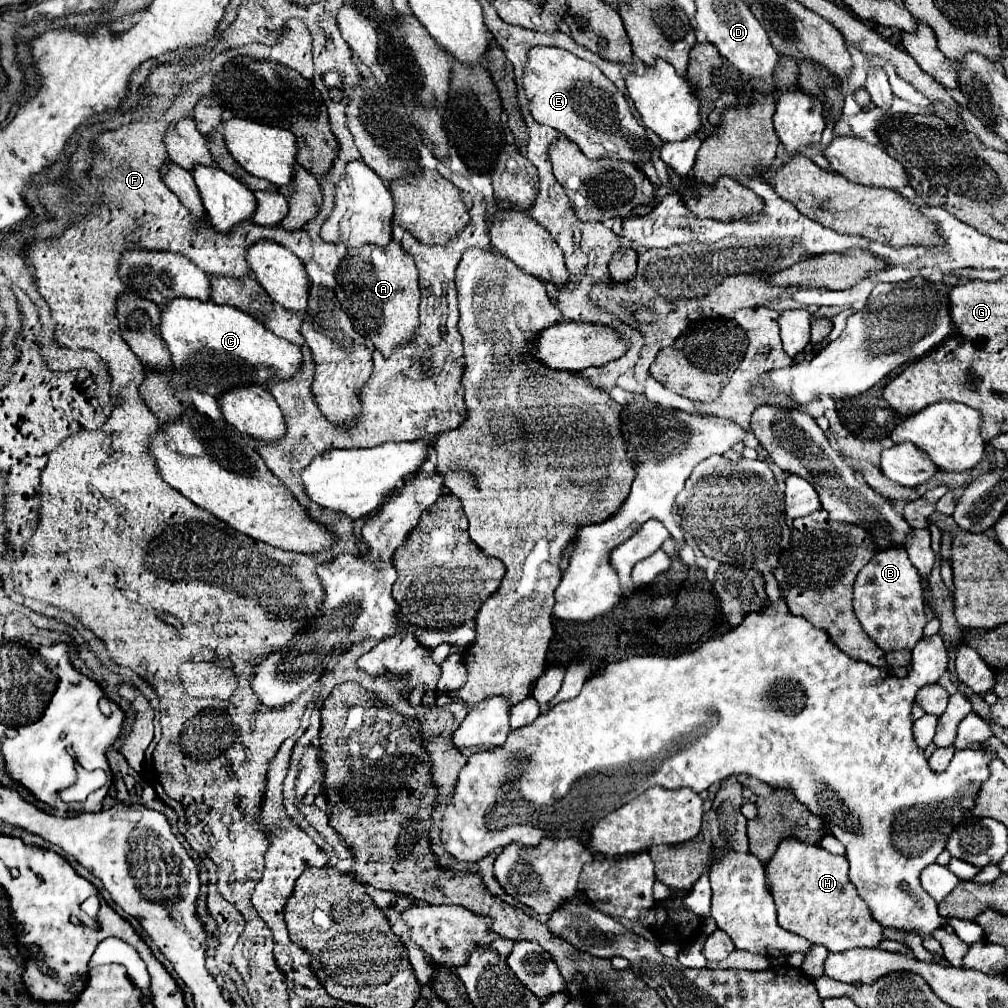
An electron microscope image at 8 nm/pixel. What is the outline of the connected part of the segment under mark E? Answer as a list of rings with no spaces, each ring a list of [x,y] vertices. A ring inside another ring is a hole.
[[[534,46],[528,50],[522,88],[526,92],[528,110],[532,118],[540,124],[552,126],[554,130],[562,132],[568,140],[578,144],[578,148],[588,158],[624,158],[626,162],[634,162],[634,164],[640,160],[650,160],[652,154],[650,154],[646,130],[632,116],[624,94],[598,70],[596,64],[582,60],[564,48]]]

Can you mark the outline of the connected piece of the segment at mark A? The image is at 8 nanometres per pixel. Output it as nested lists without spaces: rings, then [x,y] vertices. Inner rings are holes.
[[[392,238],[388,246],[364,244],[360,248],[348,248],[346,258],[336,272],[336,296],[356,330],[372,340],[374,348],[384,356],[394,352],[400,342],[414,338],[418,326],[418,270],[412,256]]]

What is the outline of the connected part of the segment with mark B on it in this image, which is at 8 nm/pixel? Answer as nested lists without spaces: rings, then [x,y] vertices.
[[[882,550],[872,556],[872,560],[860,570],[854,584],[854,612],[864,628],[864,632],[886,652],[894,650],[912,650],[916,642],[924,638],[922,630],[926,626],[926,608],[924,608],[924,590],[920,574],[914,564],[908,560],[906,550]]]

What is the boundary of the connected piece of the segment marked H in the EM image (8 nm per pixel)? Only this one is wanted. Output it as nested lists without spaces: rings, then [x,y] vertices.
[[[794,836],[784,838],[766,864],[766,882],[776,904],[778,924],[784,930],[804,936],[812,944],[822,944],[830,952],[878,946],[882,940],[882,926],[868,914],[868,906],[848,882],[848,860],[844,856],[804,844]]]

